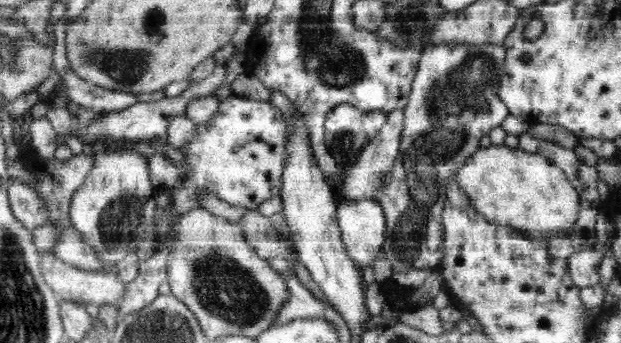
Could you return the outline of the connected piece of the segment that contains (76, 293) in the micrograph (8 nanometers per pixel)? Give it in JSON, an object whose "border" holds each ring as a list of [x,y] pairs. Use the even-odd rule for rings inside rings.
{"border":[[[53,252],[41,256],[40,266],[43,279],[53,289],[53,292],[57,292],[57,296],[61,296],[61,300],[63,301],[98,305],[112,304],[115,306],[119,304],[119,300],[125,294],[126,283],[118,276],[115,276],[115,274],[109,274],[109,272],[105,271],[81,270],[53,256]]]}

